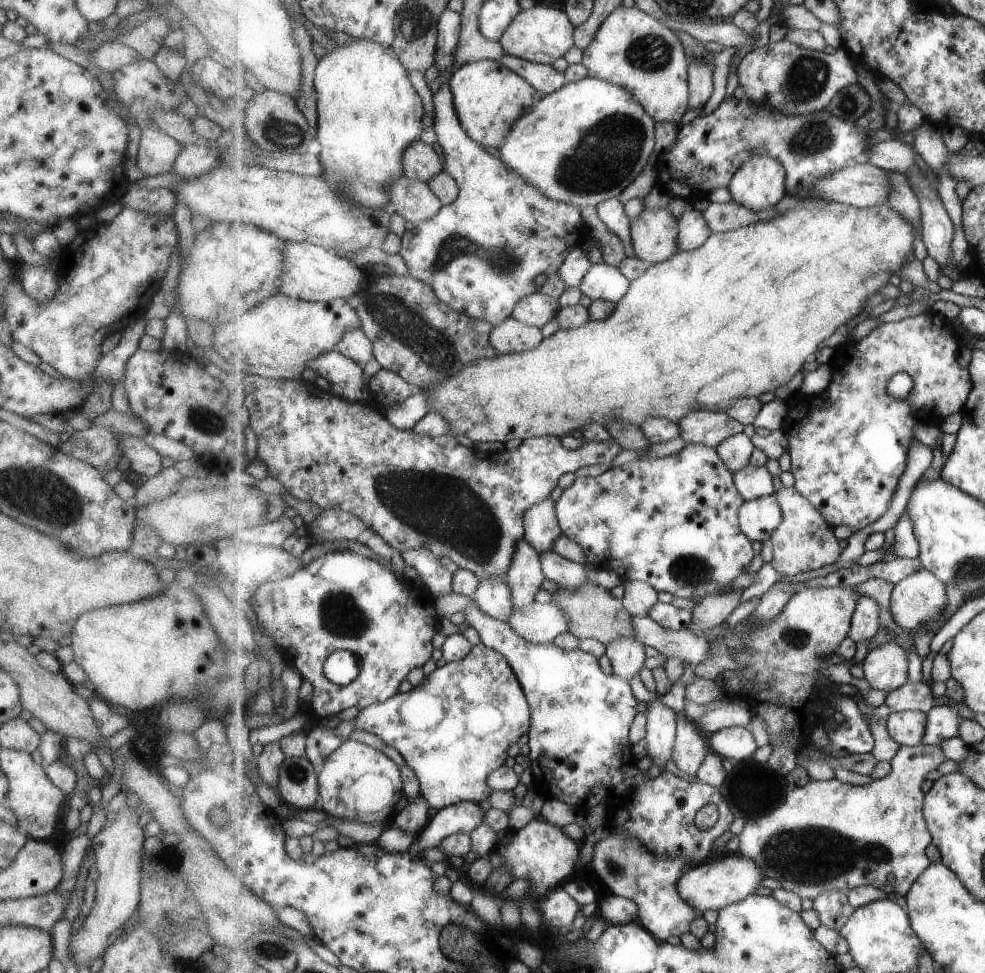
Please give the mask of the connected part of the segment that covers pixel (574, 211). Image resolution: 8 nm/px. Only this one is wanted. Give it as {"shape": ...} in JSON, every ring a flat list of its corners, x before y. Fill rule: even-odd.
{"shape":[[450,77,444,78,444,81,438,86,438,89,433,94,433,129,438,134,438,144,442,147,444,153,444,170,447,171,453,178,455,178,457,185,460,188,460,195,456,202,444,205,443,208,429,220,417,225,414,229,404,234,401,240,401,247,399,255,405,260,408,267,409,274,413,278,426,282,431,285,437,293,437,296,446,302,453,310,461,314,468,314,470,317,481,319,491,324,503,324,509,317,512,316,513,310,517,304,525,297,533,293,545,293,551,295,553,298,559,299,565,292,565,281,560,277,560,268,564,264,565,259,569,256,574,248,581,246,583,239,585,239,585,222,582,210,571,203,559,202,557,199,549,198,542,190,536,186,528,183,519,173,510,169,502,158,489,154,485,147,478,143,474,138,469,136,469,133,461,124,460,116,457,114,454,103,454,94,452,86,450,85]]}

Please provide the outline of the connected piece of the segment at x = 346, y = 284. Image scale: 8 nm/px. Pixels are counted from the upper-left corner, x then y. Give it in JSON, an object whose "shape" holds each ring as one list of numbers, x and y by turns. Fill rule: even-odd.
{"shape":[[309,241,295,242,289,248,289,272,284,274,280,293,315,302,329,302,337,298,353,300,365,286,363,280,363,270,355,266,349,256,341,256,335,249,326,249]]}

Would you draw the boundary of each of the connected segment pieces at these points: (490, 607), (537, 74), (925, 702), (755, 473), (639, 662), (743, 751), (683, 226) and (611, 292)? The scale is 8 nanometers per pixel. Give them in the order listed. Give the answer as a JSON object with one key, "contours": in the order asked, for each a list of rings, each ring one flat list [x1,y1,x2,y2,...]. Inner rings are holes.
{"contours":[[[484,577,473,594,475,602,491,618,505,621,512,614,511,587,505,579]],[[507,54,502,58,501,62,523,76,529,84,532,84,544,95,555,92,567,83,564,73,555,70,553,65,534,63,533,61]],[[909,681,887,694,883,705,889,705,892,712,923,711,928,713,935,706,933,690,925,682]],[[751,464,747,468,733,473,737,488,746,501,775,493,771,472,762,467]],[[619,637,606,647,605,654,610,660,612,673,627,682,641,674,647,660,645,645,635,638]],[[727,727,711,735,709,739,713,753,734,763,752,757,758,748,749,727]],[[692,209,684,212,683,216,677,220,680,226,678,245,681,251,690,251,703,246,714,233,699,210]],[[594,263,578,286,592,301,601,299,617,303,629,292,630,278,619,267,606,263]]]}

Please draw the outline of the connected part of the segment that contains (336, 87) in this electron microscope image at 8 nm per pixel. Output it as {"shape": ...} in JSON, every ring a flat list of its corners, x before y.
{"shape":[[355,39,345,47,338,47,319,61,314,80,318,95,317,140,321,150,323,178,341,193,352,197,362,207,389,208,392,202,390,185,404,174,406,151,421,136,423,128,423,100,409,82,406,66,391,55,391,47,367,39]]}

